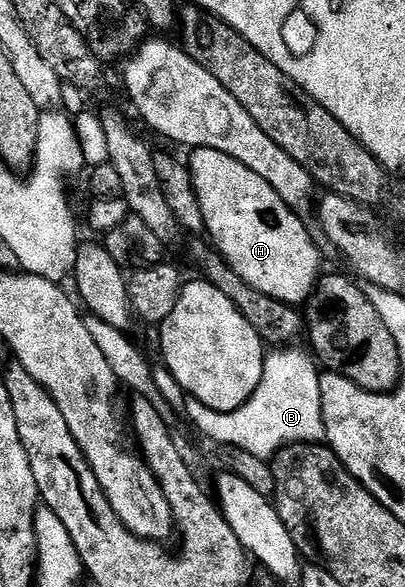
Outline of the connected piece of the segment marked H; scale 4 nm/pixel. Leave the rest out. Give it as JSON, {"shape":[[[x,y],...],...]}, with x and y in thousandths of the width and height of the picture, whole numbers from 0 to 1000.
{"shape":[[[484,250],[467,259],[464,283],[474,295],[474,315],[484,315],[484,336],[494,336],[494,358],[504,363],[506,399],[528,426],[563,445],[622,492],[642,499],[662,499],[662,506],[681,506],[681,513],[701,513],[719,520],[746,520],[775,501],[795,455],[795,434],[753,387],[748,375],[716,351],[642,302],[642,295],[622,295],[612,281],[593,281],[583,267],[563,261],[543,261],[543,254]]]}

